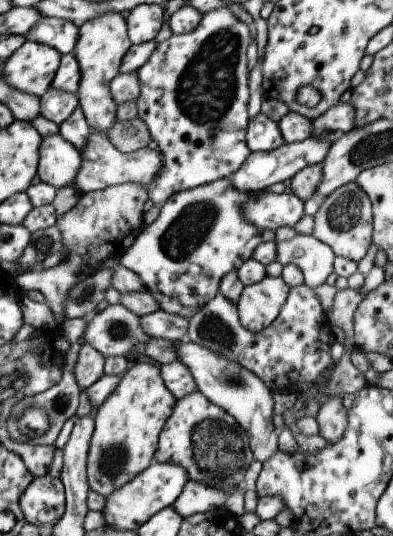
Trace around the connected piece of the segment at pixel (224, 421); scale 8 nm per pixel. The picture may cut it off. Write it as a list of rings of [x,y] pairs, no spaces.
[[[194,390],[174,401],[172,413],[159,433],[153,460],[177,463],[187,471],[189,480],[229,491],[231,487],[242,485],[253,454],[245,429],[241,429],[225,409],[209,403]]]

